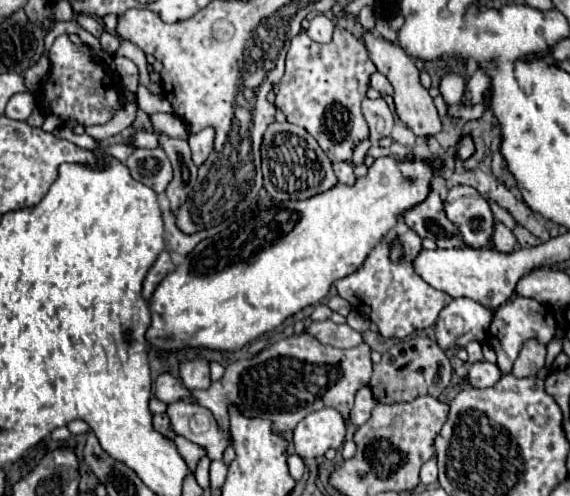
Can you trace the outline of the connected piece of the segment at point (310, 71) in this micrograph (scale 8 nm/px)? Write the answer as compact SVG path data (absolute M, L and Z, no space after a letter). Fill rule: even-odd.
M336 25L332 41L326 45L312 41L306 31L300 31L288 49L286 73L278 83L276 107L290 123L304 127L332 161L348 161L356 143L368 137L360 103L366 99L374 71L376 65L370 61L362 41L344 27Z

